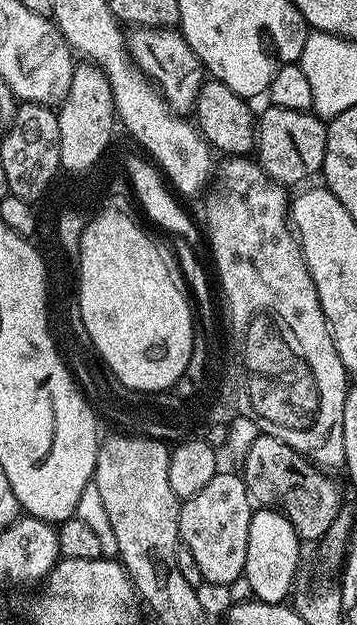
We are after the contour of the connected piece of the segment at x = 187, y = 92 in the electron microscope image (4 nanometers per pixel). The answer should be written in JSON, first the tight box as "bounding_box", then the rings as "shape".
{"bounding_box":[127,28,205,113],"shape":[[[135,28],[132,33],[127,36],[131,60],[162,92],[165,102],[173,111],[190,113],[195,107],[199,88],[203,85],[205,69],[197,54],[193,54],[189,42],[185,42],[182,31],[175,28]]]}

